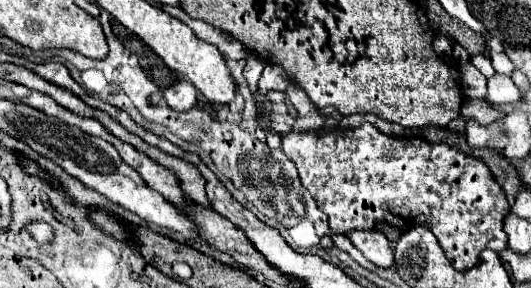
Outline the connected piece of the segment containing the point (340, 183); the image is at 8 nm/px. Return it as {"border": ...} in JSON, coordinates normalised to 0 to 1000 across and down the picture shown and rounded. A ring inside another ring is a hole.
{"border":[[[682,431],[667,451],[595,451],[595,458],[535,458],[522,462],[531,490],[535,535],[557,569],[565,597],[569,639],[595,688],[603,729],[610,729],[621,757],[625,806],[655,813],[667,792],[704,792],[708,771],[734,771],[753,806],[772,799],[776,785],[802,785],[825,826],[832,868],[847,896],[847,910],[881,938],[900,910],[900,889],[911,861],[927,861],[942,875],[957,819],[945,799],[949,729],[957,729],[957,694],[934,625],[927,618],[919,576],[911,563],[863,528],[840,500],[814,500],[795,479],[795,500],[776,472],[727,472],[701,431]],[[670,472],[685,472],[670,507]]]}

